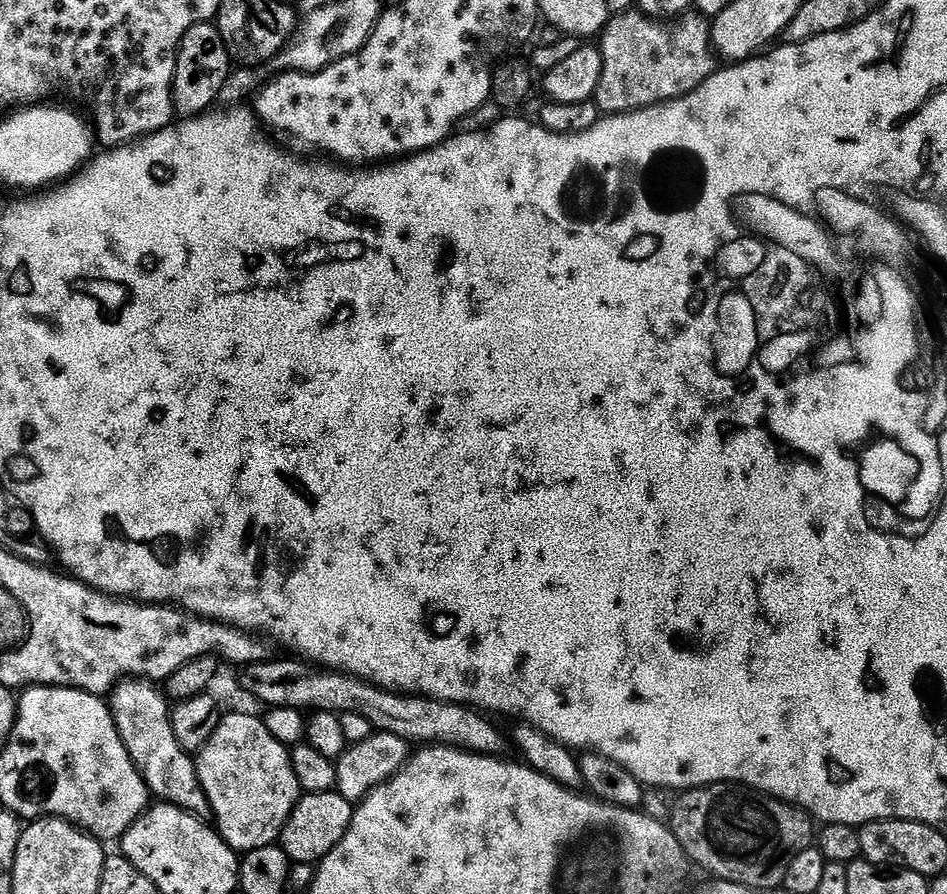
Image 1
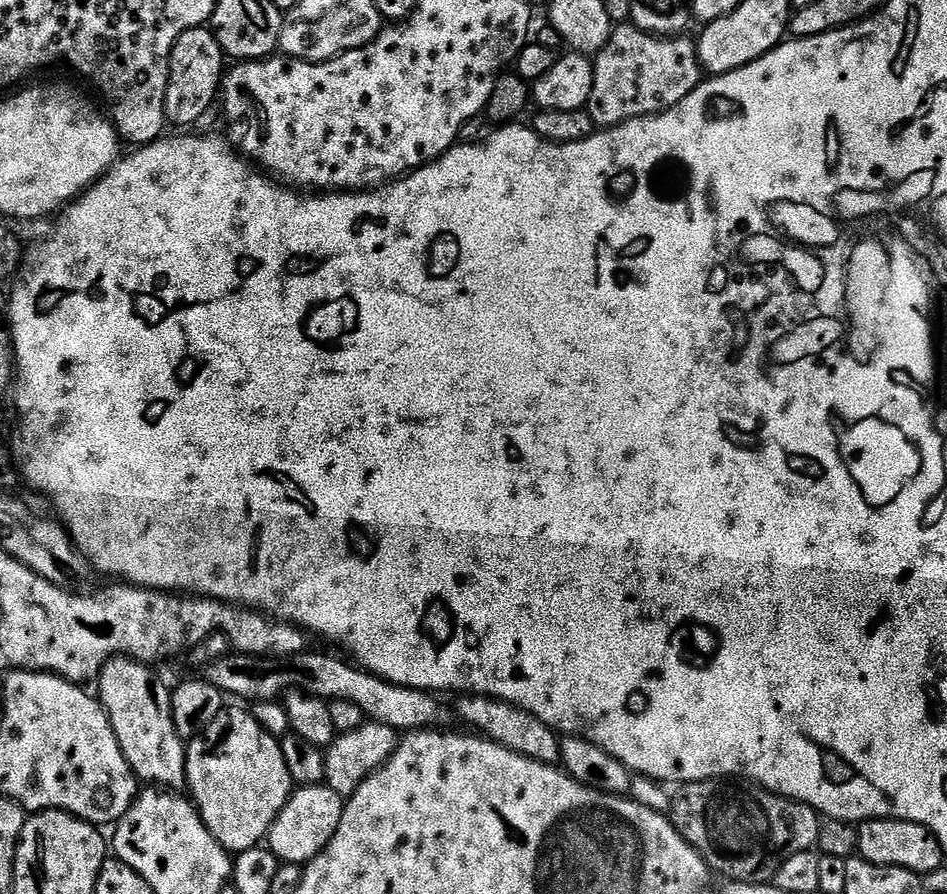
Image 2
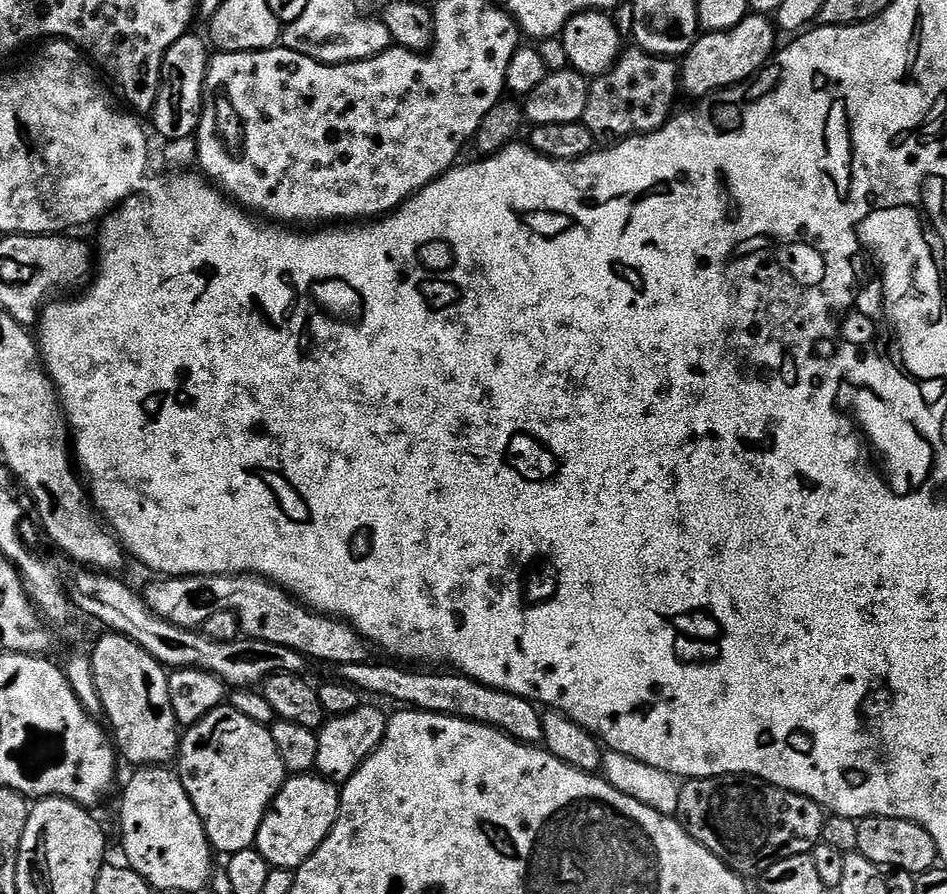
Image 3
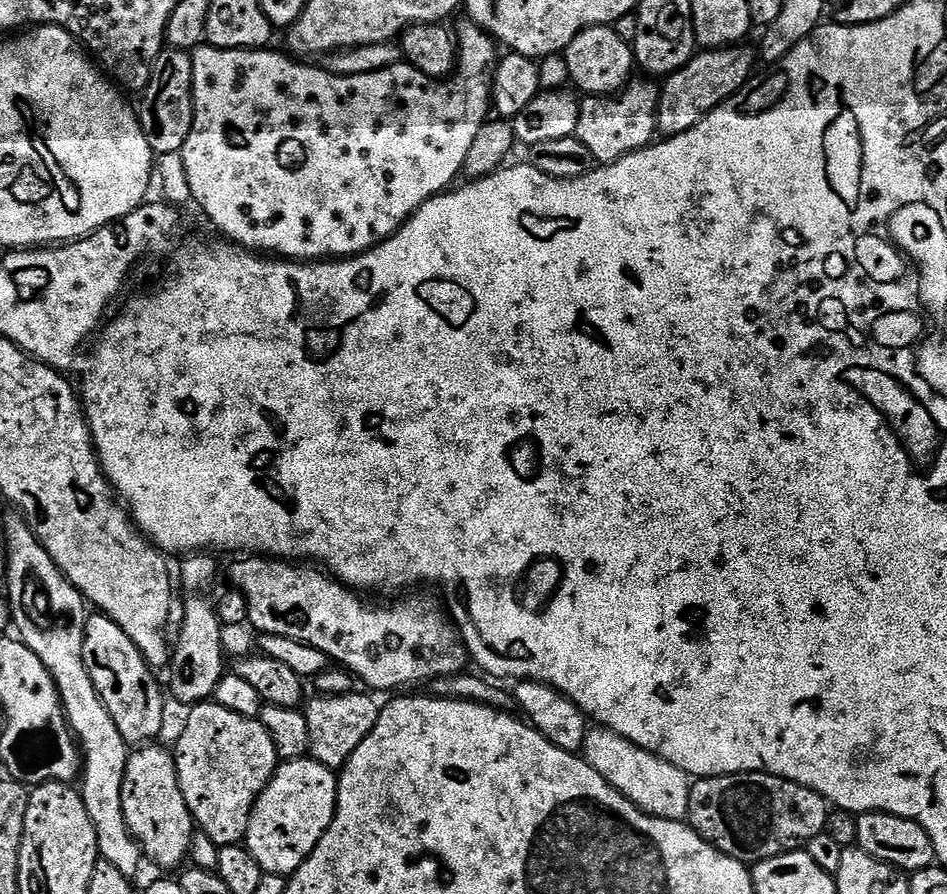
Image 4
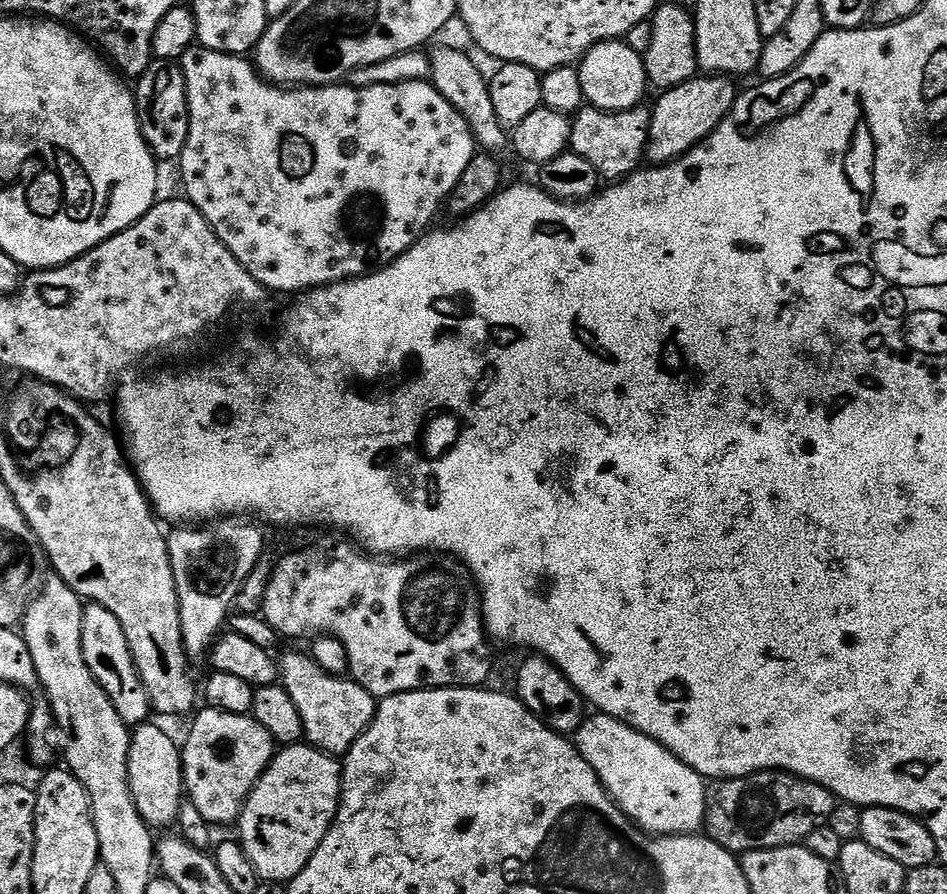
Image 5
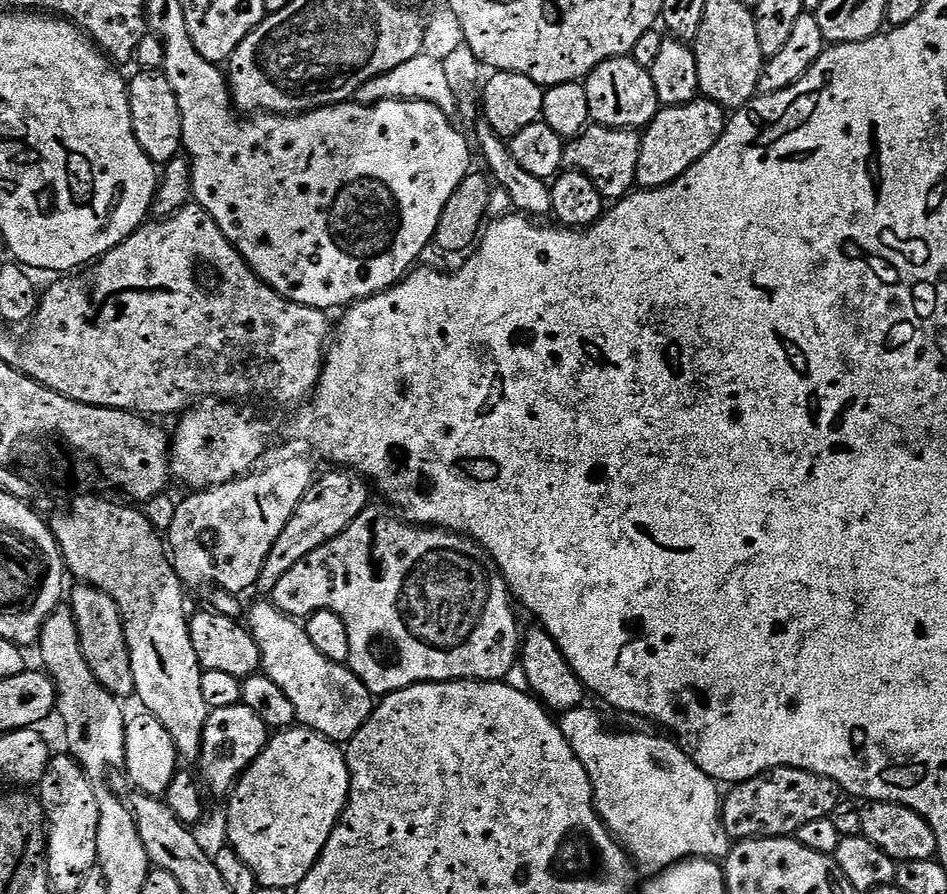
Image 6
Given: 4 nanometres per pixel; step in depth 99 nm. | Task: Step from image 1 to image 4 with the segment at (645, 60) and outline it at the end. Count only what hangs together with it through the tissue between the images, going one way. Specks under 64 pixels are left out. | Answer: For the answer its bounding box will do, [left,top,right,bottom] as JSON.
[575,78,661,165]

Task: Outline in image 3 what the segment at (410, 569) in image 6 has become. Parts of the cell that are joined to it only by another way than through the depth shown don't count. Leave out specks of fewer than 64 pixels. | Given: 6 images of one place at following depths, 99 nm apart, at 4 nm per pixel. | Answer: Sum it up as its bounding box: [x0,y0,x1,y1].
[143,576,369,666]

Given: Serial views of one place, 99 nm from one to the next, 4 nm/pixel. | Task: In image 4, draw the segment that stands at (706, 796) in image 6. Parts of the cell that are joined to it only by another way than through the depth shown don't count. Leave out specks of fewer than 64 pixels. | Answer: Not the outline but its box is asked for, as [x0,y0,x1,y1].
[582,726,692,820]

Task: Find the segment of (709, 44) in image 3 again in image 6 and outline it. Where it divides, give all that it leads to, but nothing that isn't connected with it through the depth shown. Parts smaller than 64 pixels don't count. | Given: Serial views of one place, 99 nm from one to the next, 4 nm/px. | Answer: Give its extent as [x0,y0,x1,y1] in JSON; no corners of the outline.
[636,98,726,188]

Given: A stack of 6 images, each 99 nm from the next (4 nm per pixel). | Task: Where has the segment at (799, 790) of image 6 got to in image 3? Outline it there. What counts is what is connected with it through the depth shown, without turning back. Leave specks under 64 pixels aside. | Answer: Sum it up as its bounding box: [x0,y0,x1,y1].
[676,776,826,878]

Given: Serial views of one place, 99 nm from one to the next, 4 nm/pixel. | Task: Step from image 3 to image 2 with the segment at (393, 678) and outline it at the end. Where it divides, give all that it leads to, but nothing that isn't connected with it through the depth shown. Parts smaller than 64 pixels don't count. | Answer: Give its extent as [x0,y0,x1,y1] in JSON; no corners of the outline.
[455,694,561,766]

